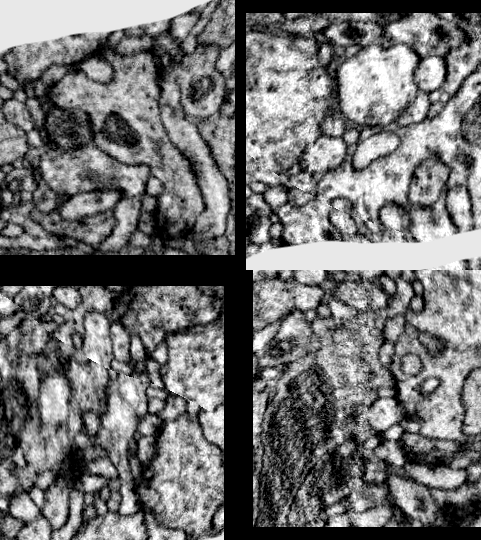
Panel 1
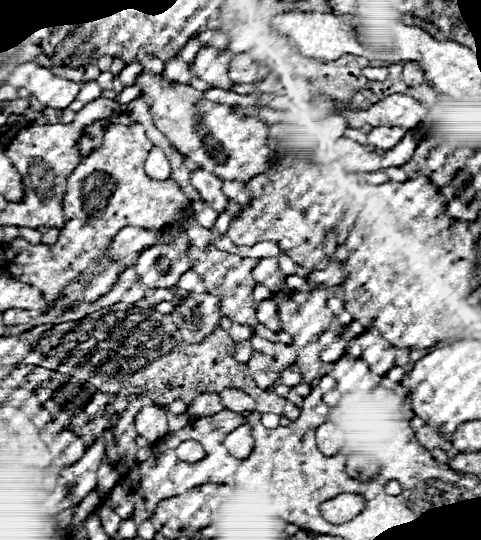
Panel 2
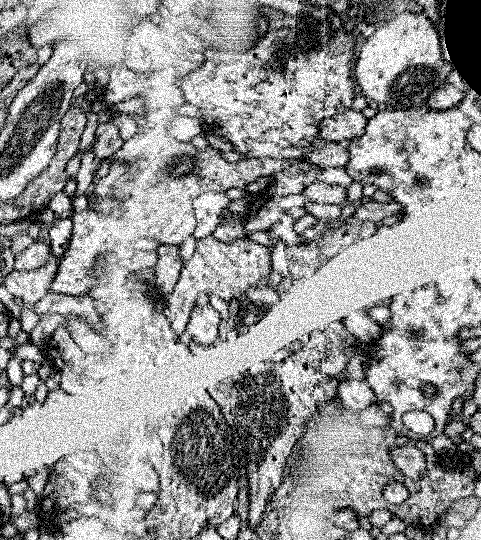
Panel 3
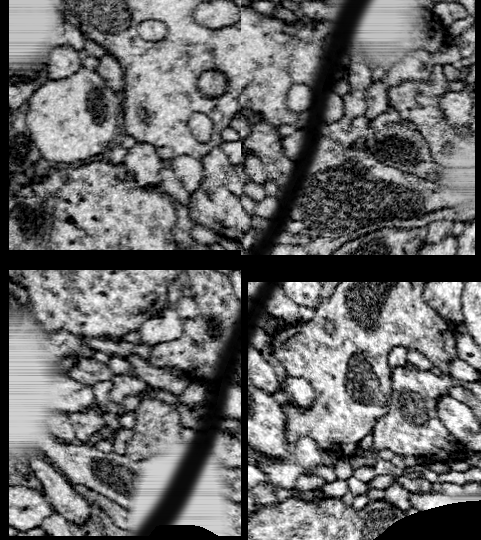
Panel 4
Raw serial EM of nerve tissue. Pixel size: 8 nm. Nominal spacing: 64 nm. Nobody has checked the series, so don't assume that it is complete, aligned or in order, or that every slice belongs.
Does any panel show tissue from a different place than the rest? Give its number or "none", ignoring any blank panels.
none

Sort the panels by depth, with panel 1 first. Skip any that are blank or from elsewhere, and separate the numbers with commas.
1, 2, 4, 3

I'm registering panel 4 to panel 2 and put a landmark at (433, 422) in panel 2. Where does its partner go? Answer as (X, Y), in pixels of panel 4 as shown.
(97, 88)

